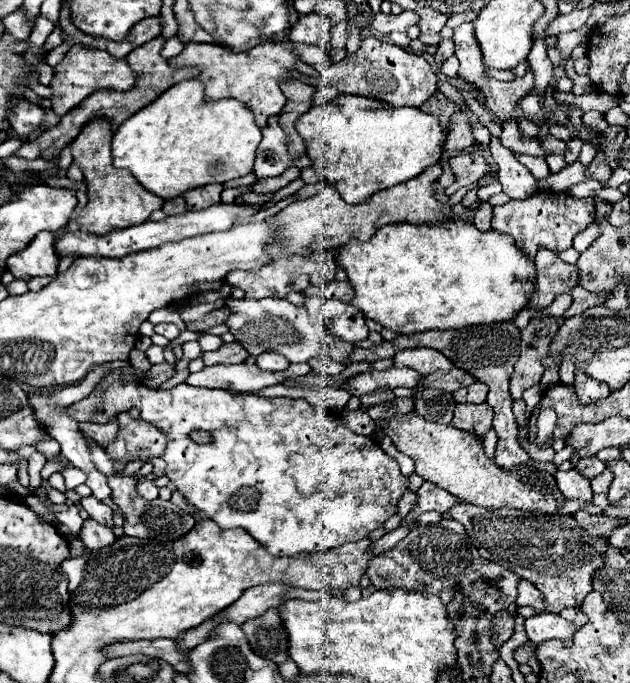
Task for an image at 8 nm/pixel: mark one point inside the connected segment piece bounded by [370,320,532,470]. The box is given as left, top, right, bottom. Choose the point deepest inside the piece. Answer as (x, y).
(489, 352)

